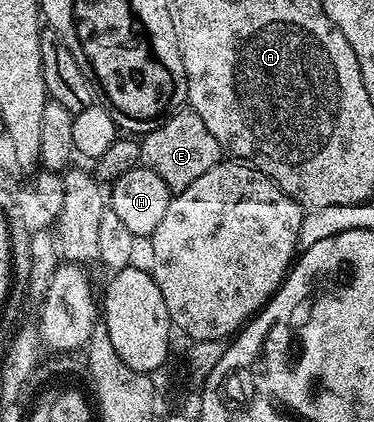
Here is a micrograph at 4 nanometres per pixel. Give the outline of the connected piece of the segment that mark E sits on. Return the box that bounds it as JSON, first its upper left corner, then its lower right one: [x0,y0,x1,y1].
[140,106,224,193]

